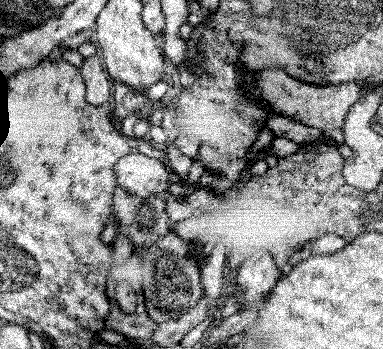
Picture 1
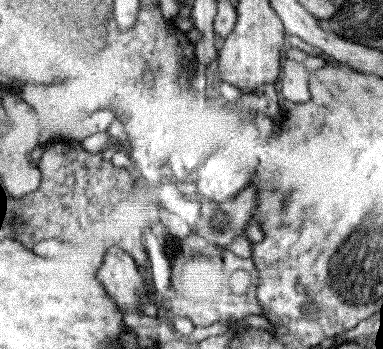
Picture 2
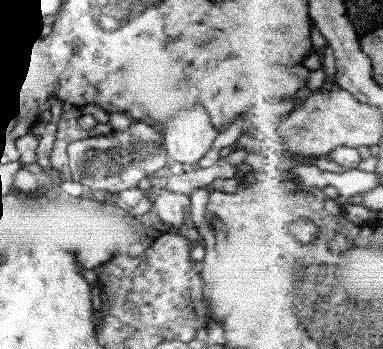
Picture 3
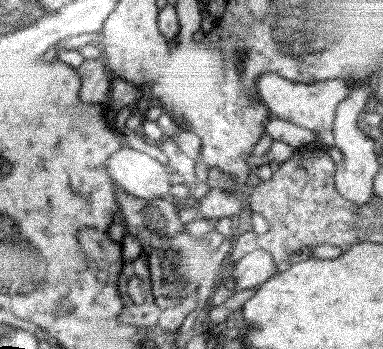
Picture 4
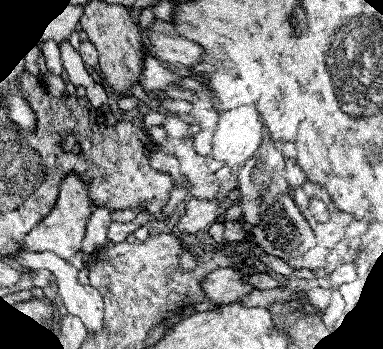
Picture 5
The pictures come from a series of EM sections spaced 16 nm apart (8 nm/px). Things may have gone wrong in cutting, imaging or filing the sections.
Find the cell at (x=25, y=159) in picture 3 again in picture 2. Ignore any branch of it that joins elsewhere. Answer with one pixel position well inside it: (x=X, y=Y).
(x=216, y=347)

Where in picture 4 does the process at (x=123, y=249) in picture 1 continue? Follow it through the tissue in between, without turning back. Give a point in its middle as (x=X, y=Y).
(x=132, y=250)

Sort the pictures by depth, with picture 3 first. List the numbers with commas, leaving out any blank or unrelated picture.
3, 5, 4, 1, 2

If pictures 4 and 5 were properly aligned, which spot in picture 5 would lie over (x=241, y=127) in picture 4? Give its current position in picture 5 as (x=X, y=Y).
(x=119, y=188)

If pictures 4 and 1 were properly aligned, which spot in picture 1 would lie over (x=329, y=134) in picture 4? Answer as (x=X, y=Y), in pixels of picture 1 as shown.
(x=340, y=133)

